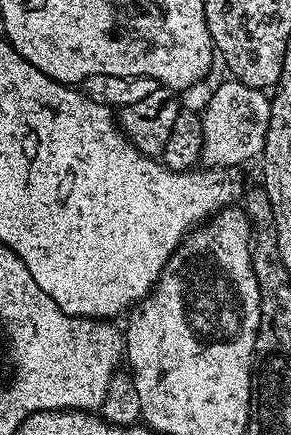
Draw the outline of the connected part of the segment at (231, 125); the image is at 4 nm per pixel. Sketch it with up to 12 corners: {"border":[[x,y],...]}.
{"border":[[227,78],[201,108],[200,163],[257,160],[270,95]]}

